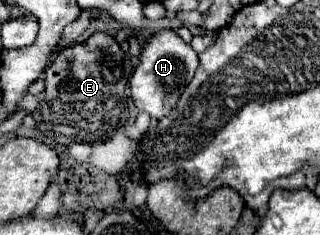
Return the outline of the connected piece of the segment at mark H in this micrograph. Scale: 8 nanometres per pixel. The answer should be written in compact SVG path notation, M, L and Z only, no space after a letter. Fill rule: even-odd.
M158 31L154 33L140 55L140 63L130 79L130 89L132 89L132 99L138 111L148 111L152 119L162 119L174 109L174 103L178 101L178 95L182 89L190 83L194 77L194 71L198 67L198 55L196 51L186 45L176 31Z

